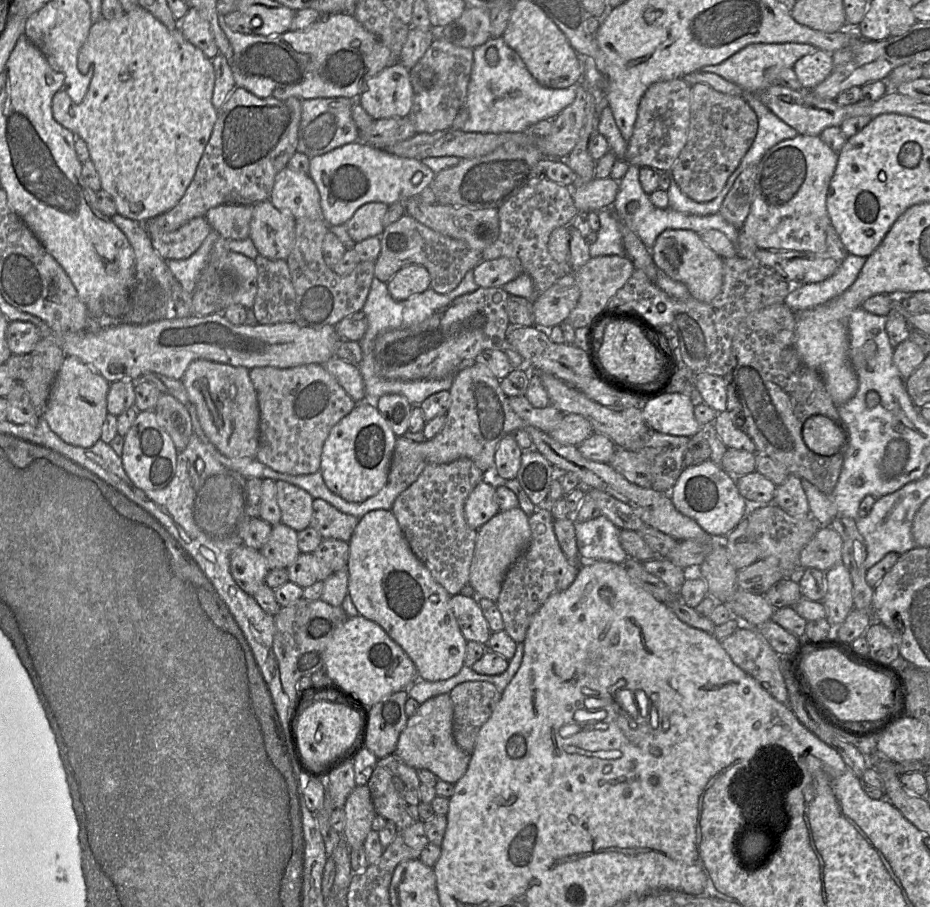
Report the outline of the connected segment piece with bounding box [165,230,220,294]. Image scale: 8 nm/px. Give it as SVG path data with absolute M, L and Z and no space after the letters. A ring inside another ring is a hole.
M211 230L199 249L189 258L165 260L173 277L186 292L191 294L195 289L201 270L205 266L209 253L219 236L217 232Z

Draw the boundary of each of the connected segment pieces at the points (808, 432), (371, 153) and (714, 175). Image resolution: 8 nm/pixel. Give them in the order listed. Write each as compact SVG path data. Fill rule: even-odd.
M812 415L803 424L802 437L806 446L820 456L832 456L846 444L846 432L823 415Z
M361 141L310 158L308 175L318 188L323 219L329 226L346 224L357 209L370 202L391 205L418 197L436 176L420 160L399 157ZM417 172L422 173L422 180L415 185L412 183L412 177Z
M705 83L694 84L687 142L670 174L687 197L698 203L710 202L738 168L757 132L757 115L743 97L719 92Z

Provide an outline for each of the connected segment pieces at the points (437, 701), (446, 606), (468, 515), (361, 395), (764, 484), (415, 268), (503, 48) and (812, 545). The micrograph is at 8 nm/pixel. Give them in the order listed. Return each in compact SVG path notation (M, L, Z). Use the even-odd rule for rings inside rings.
M448 693L439 694L420 704L414 715L408 717L401 731L394 754L405 764L415 769L427 769L439 780L455 784L466 772L470 755L465 753L456 743L453 736L453 704Z
M373 510L360 518L349 543L348 595L360 616L378 624L413 661L419 679L446 680L461 670L467 640L463 637L452 608L450 595L415 556L391 510Z
M485 475L469 494L464 504L464 516L468 526L478 530L500 511L494 478Z
M332 357L323 365L356 403L366 401L364 380L358 365L338 357Z
M752 473L736 477L739 494L750 504L766 505L774 503L776 485L762 474Z
M419 264L401 268L388 282L390 295L397 301L406 300L430 287L428 270Z
M491 37L484 44L473 48L473 65L465 101L469 118L461 131L524 132L541 120L553 120L574 101L575 97L576 85L564 89L553 89L540 85L531 75L521 57L505 43L502 37ZM490 48L498 52L497 63L489 63L486 60L486 52Z
M820 527L799 555L802 569L815 568L826 572L840 564L842 539L831 527Z

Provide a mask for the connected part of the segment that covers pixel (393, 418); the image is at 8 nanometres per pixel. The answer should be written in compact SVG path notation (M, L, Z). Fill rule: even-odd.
M385 394L375 405L397 437L408 431L413 405L404 396Z

